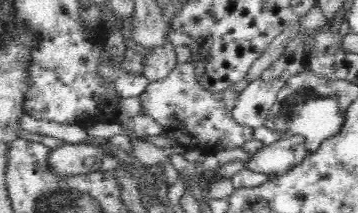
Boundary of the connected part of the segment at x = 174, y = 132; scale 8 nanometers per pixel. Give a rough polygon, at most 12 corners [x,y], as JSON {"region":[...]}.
{"region":[[195,59],[150,80],[138,97],[163,139],[203,157],[245,147],[241,91],[195,82]]}

